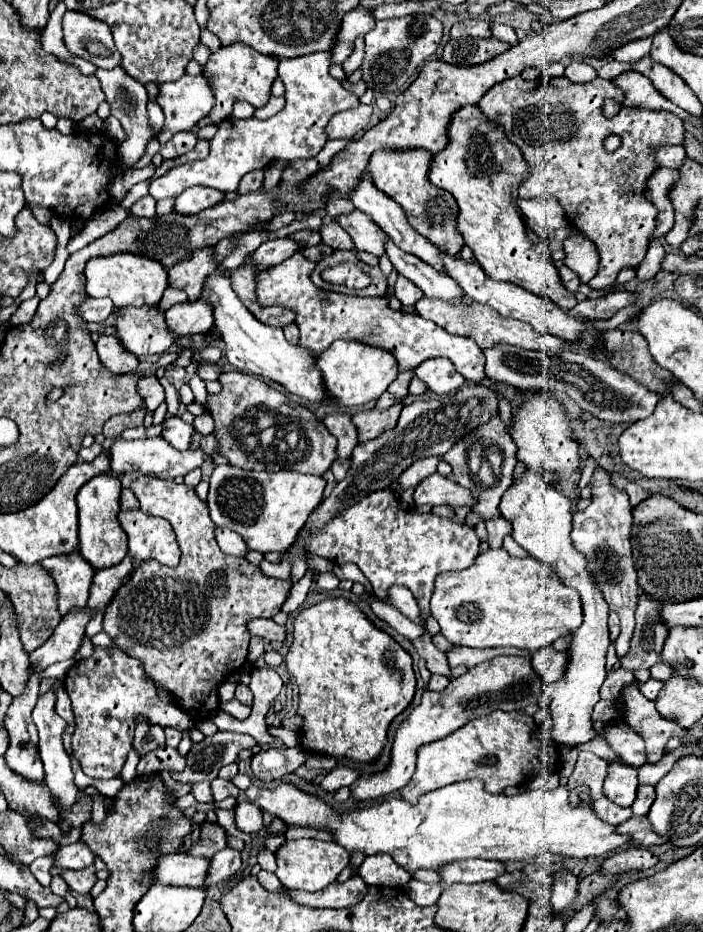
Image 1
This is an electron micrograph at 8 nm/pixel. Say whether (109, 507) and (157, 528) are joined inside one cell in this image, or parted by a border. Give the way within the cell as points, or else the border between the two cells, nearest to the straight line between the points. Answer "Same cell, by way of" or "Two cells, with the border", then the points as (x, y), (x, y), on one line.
Two cells, with the border (122, 510), (119, 511), (118, 518), (119, 523), (123, 526), (124, 532), (127, 534), (128, 537), (128, 556)

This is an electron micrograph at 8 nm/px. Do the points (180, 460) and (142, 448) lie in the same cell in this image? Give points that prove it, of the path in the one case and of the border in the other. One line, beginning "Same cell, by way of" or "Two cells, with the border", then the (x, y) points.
Same cell, by way of (145, 448)

